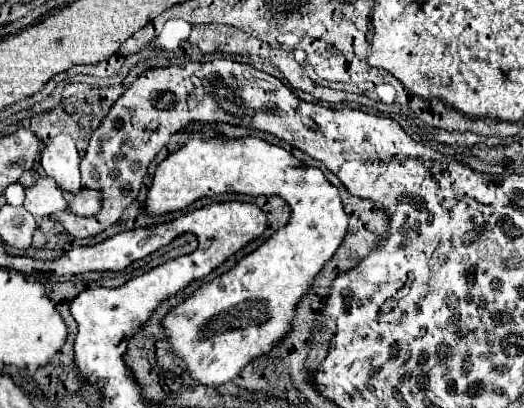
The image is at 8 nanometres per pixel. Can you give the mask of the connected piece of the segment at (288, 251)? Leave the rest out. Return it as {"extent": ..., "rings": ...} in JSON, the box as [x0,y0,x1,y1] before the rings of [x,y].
{"extent":[143,137,349,387],"rings":[[[259,137],[191,139],[159,163],[143,213],[159,217],[183,211],[193,201],[219,193],[279,195],[291,205],[291,219],[231,271],[203,285],[163,319],[167,339],[173,351],[187,363],[193,379],[213,387],[235,379],[247,363],[283,341],[291,331],[301,295],[305,297],[311,291],[315,277],[337,253],[349,223],[339,191],[325,179],[323,171],[303,165],[283,147]]]}

